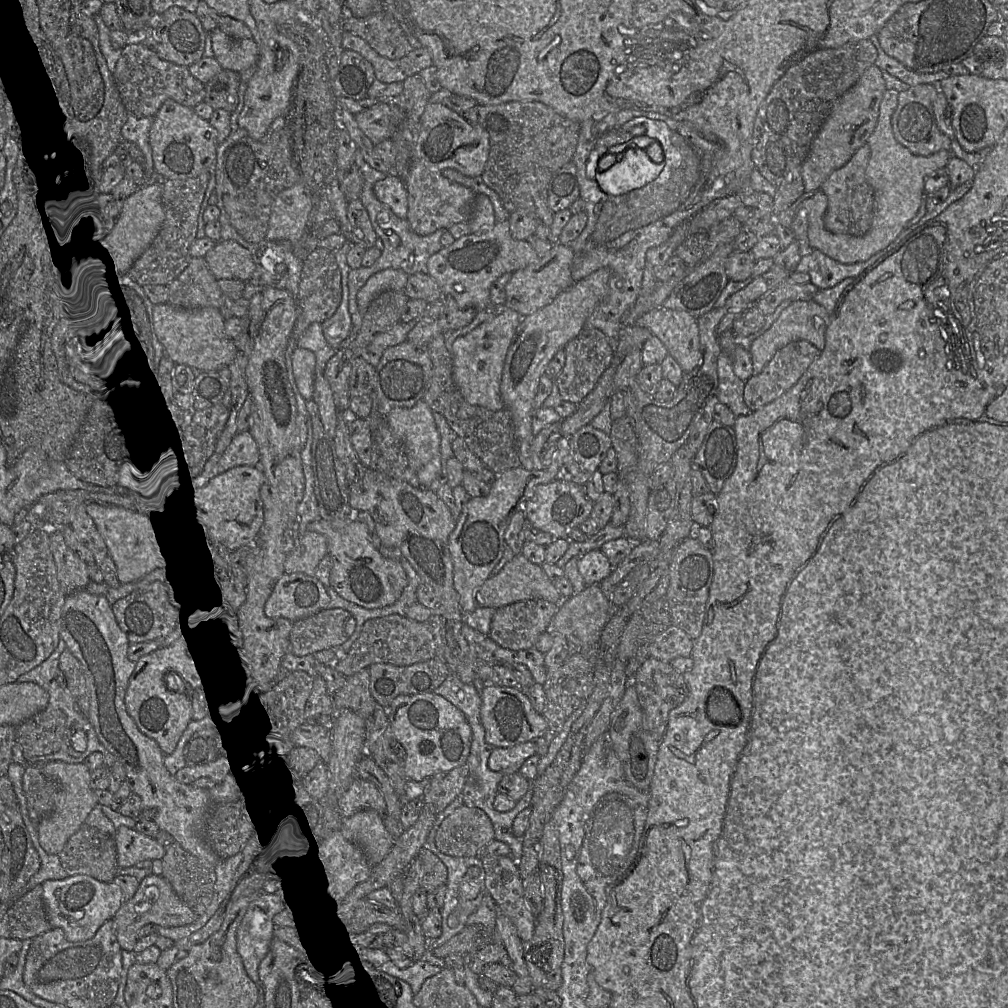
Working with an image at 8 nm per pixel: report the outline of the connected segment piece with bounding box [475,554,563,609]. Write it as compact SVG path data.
M523 554L515 555L499 573L487 579L475 594L478 606L495 609L529 599L544 599L557 604L563 600L541 565L531 562Z

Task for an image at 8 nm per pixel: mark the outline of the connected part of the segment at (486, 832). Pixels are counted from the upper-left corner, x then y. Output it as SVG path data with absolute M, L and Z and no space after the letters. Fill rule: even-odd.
M463 804L442 821L435 842L444 854L474 857L494 838L494 827L488 815L480 808Z

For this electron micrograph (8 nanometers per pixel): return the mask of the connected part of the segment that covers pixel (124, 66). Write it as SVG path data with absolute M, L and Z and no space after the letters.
M140 38L134 39L121 50L113 79L128 114L135 117L154 117L168 99L194 108L205 97L205 84L196 79L188 67L160 59L154 50L140 42Z

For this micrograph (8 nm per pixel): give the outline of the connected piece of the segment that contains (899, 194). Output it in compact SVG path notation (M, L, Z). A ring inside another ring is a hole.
M887 89L879 108L877 125L867 141L870 158L866 168L866 180L873 189L873 219L869 231L863 236L836 234L828 231L824 217L828 208L828 199L822 190L815 191L803 201L808 212L809 246L835 261L853 264L866 261L878 252L896 252L905 241L915 234L920 221L926 215L926 196L924 185L926 178L938 169L946 167L952 157L951 150L941 150L930 156L912 154L895 139L891 118L898 105L899 92Z

